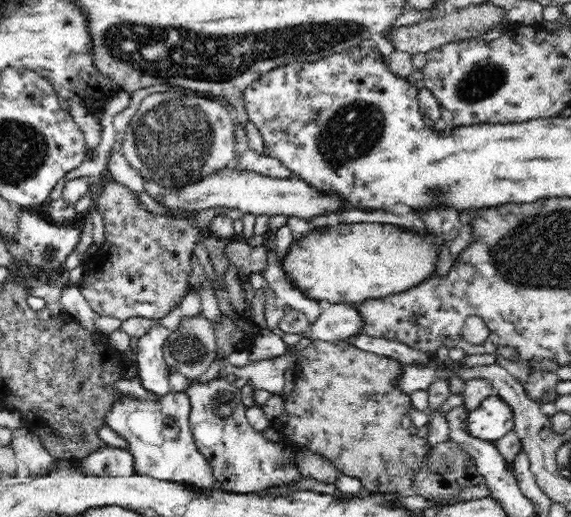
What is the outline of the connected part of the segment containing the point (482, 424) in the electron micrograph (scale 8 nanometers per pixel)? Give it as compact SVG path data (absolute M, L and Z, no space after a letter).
M501 395L490 396L469 416L469 432L485 441L498 441L515 430L515 410Z

